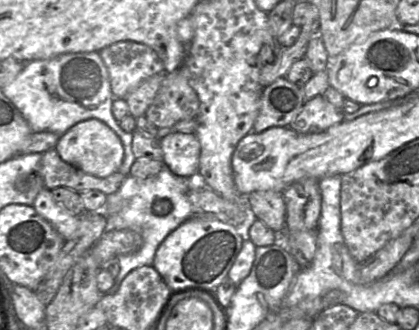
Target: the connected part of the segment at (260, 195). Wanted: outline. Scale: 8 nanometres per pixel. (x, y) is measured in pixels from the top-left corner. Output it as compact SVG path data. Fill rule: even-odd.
M253 192L247 196L247 205L252 219L263 222L277 234L284 231L286 208L281 192Z

